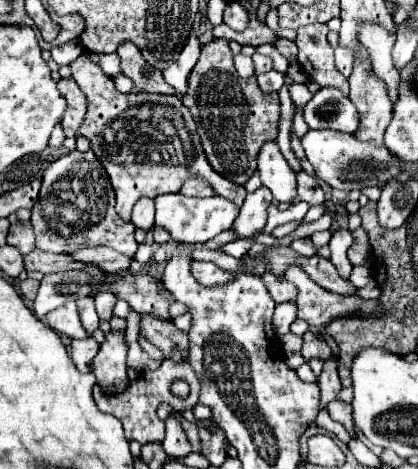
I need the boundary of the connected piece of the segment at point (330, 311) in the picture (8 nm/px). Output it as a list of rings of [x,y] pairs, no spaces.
[[[290,264],[286,268],[286,280],[298,286],[298,318],[304,318],[310,326],[322,328],[330,324],[334,318],[350,316],[350,314],[382,314],[382,306],[378,300],[360,300],[356,296],[340,296],[328,290],[322,290],[314,284],[302,266]]]

